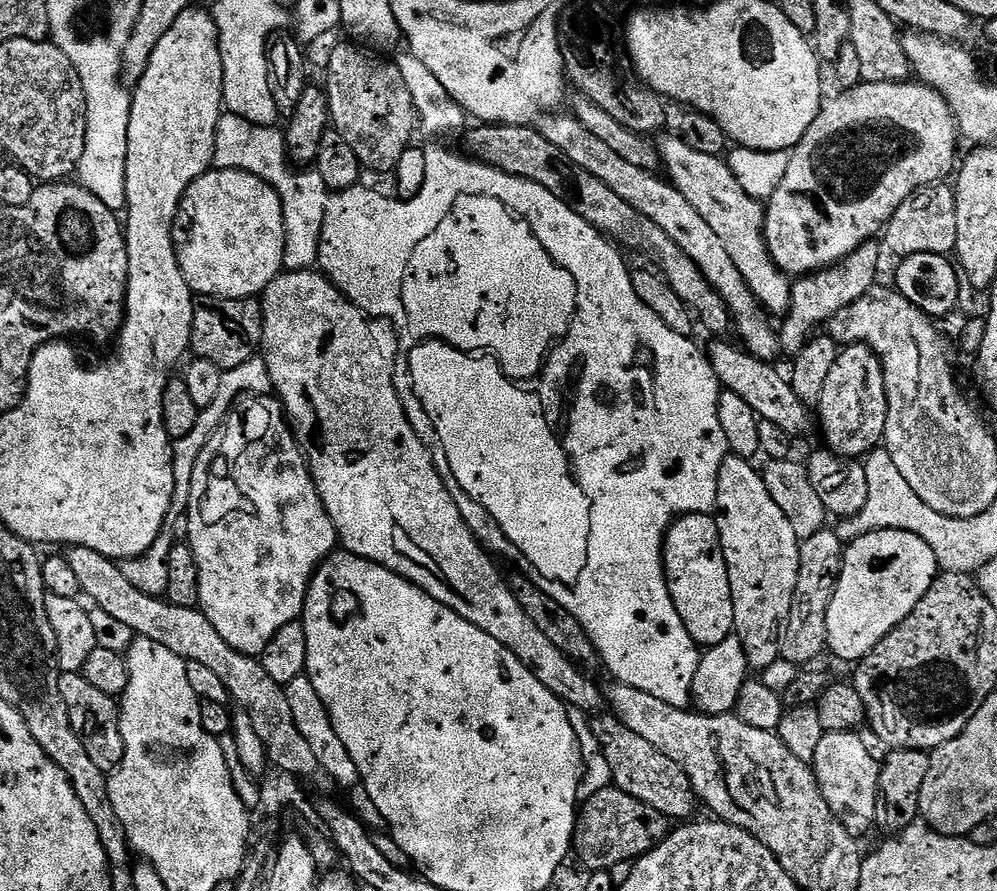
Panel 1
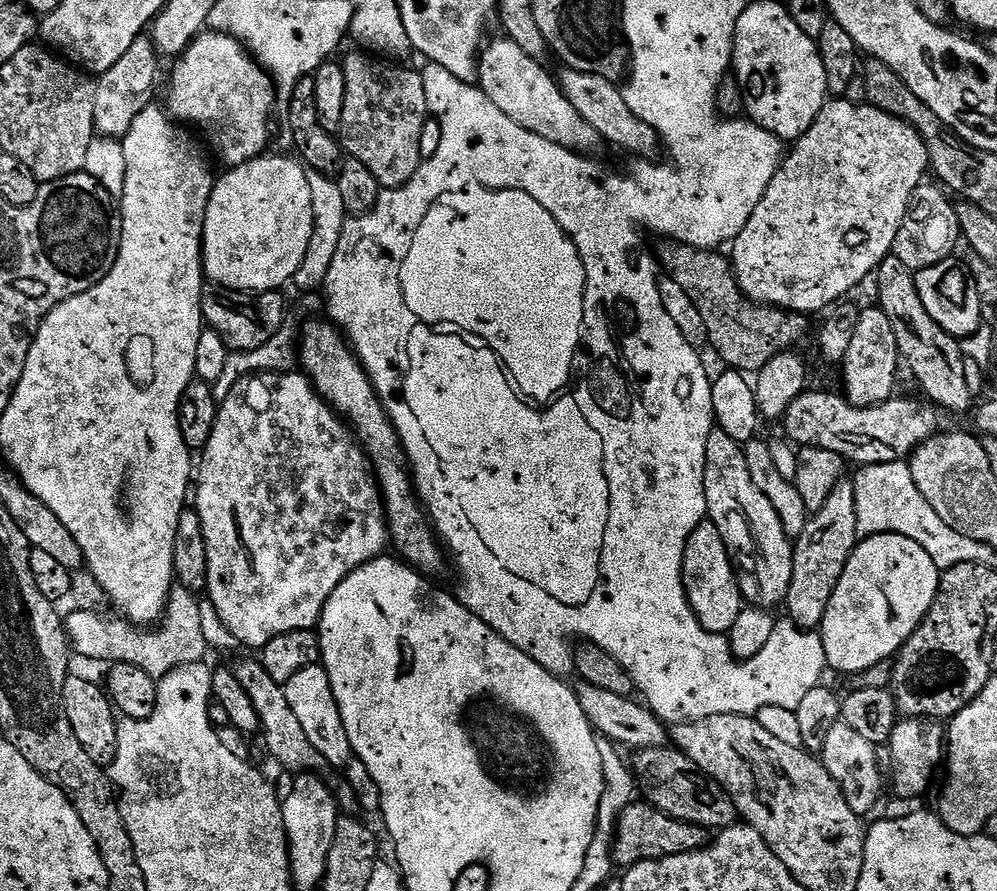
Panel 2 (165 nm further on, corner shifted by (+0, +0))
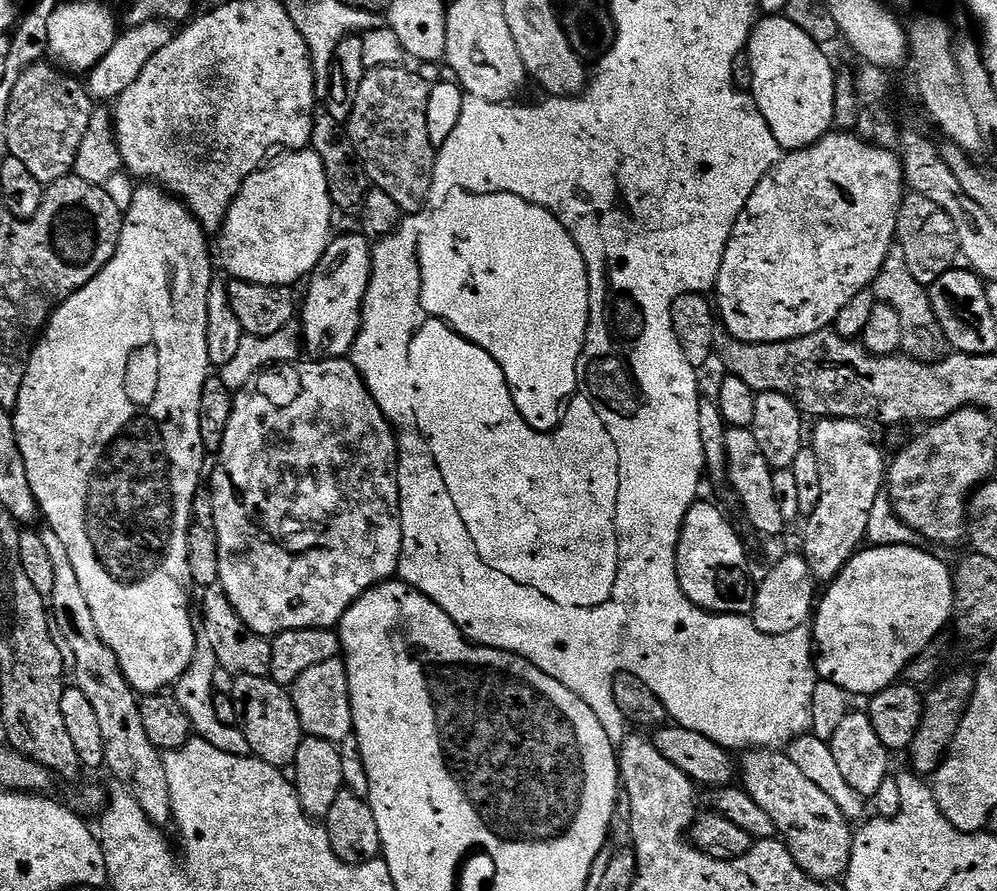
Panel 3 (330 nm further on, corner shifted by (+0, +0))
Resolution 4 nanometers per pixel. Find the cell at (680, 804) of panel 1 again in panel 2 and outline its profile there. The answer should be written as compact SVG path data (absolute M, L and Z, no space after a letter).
M670 746L644 748L633 756L635 758L631 759L630 766L637 787L643 799L659 812L709 830L723 830L737 823L739 812L728 792L696 769L679 749Z

